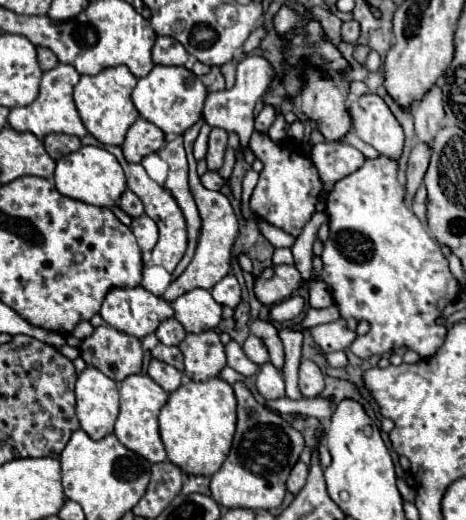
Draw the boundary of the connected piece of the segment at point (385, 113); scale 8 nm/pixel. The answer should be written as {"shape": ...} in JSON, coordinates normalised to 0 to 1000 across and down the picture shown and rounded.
{"shape":[[[775,183],[749,198],[753,248],[813,294],[856,306],[865,287],[865,248],[813,183]]]}

